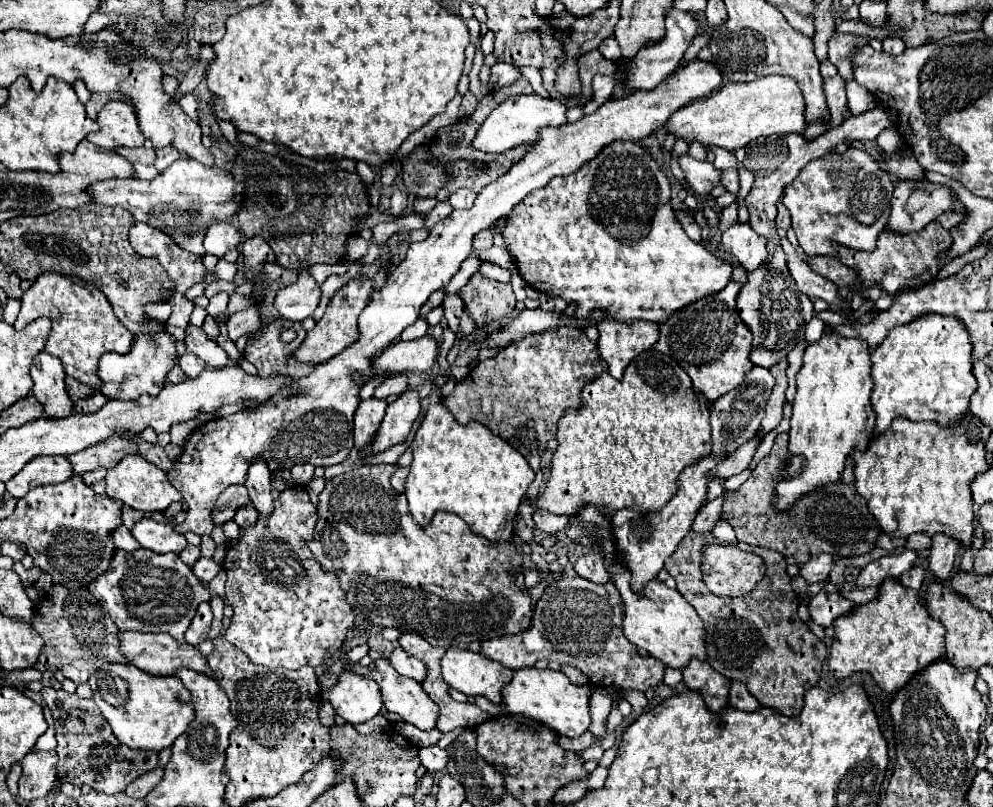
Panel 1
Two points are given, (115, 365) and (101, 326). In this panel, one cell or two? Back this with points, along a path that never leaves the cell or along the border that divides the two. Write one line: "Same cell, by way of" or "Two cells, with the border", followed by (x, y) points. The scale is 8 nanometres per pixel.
Two cells, with the border (98, 391), (100, 383), (96, 371), (100, 358), (108, 352), (120, 353), (121, 355), (128, 353), (129, 349), (132, 349), (134, 345), (135, 337)

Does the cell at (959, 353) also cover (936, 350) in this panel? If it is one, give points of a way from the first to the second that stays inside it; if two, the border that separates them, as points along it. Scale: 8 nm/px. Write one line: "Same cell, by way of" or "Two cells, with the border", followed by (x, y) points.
Same cell, by way of (948, 355)

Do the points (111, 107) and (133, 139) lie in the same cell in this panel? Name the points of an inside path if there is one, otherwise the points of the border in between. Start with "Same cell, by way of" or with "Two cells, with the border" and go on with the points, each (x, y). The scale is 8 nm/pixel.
Same cell, by way of (119, 136)

